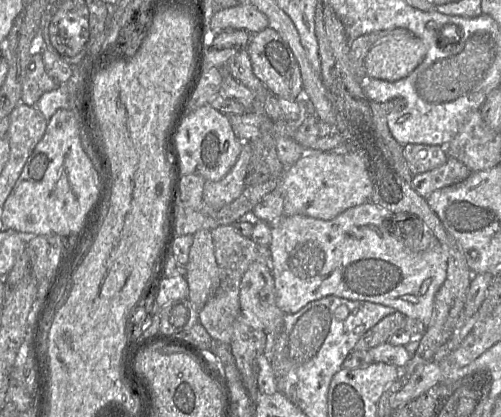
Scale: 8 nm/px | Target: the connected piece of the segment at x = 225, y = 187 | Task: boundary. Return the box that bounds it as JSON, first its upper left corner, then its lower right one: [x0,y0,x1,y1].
[203,141,252,209]

